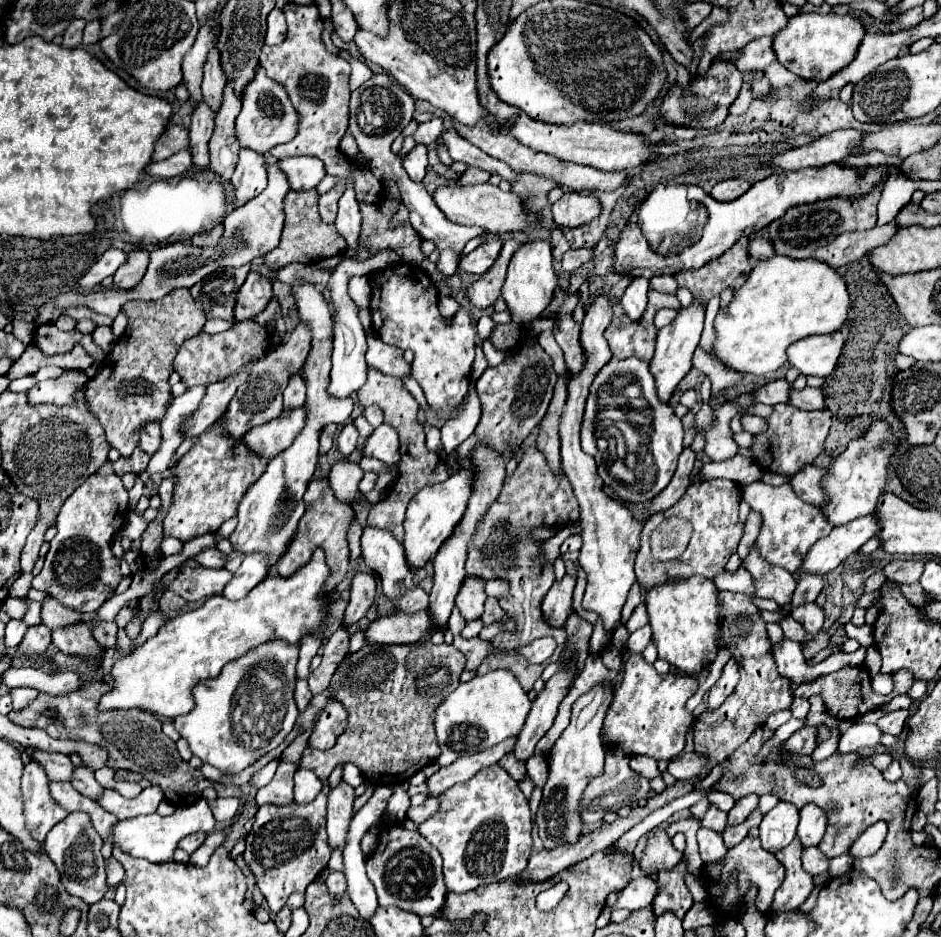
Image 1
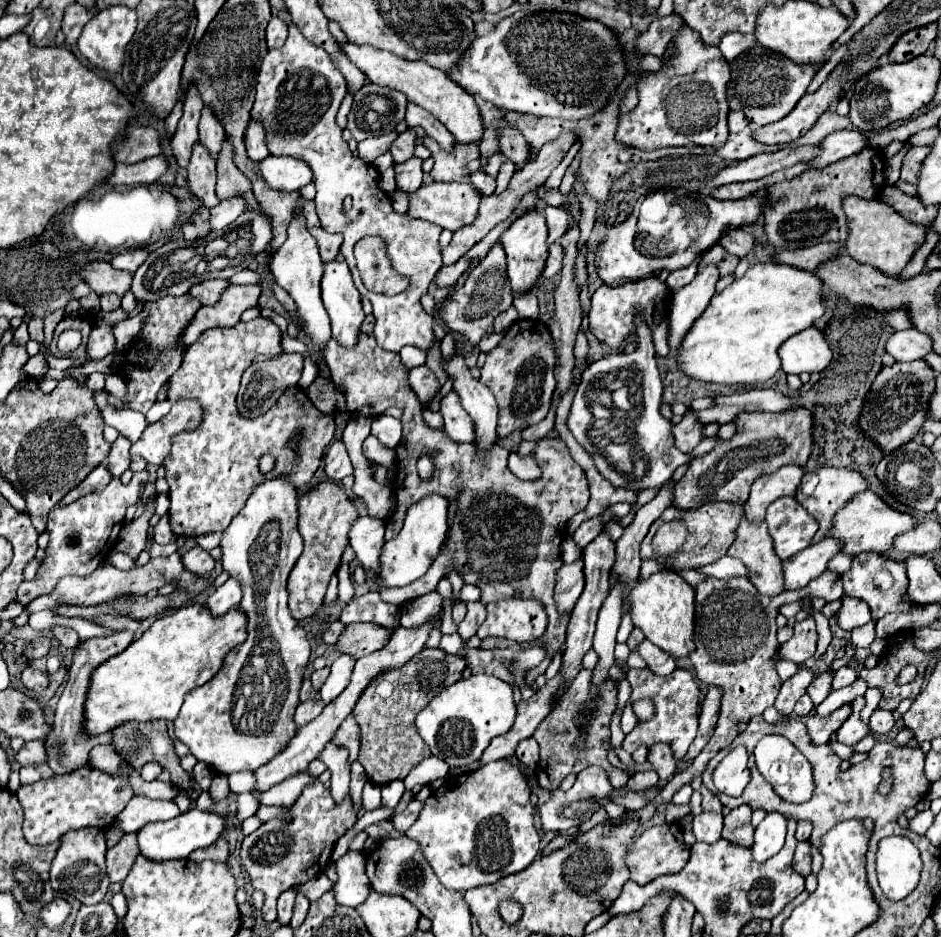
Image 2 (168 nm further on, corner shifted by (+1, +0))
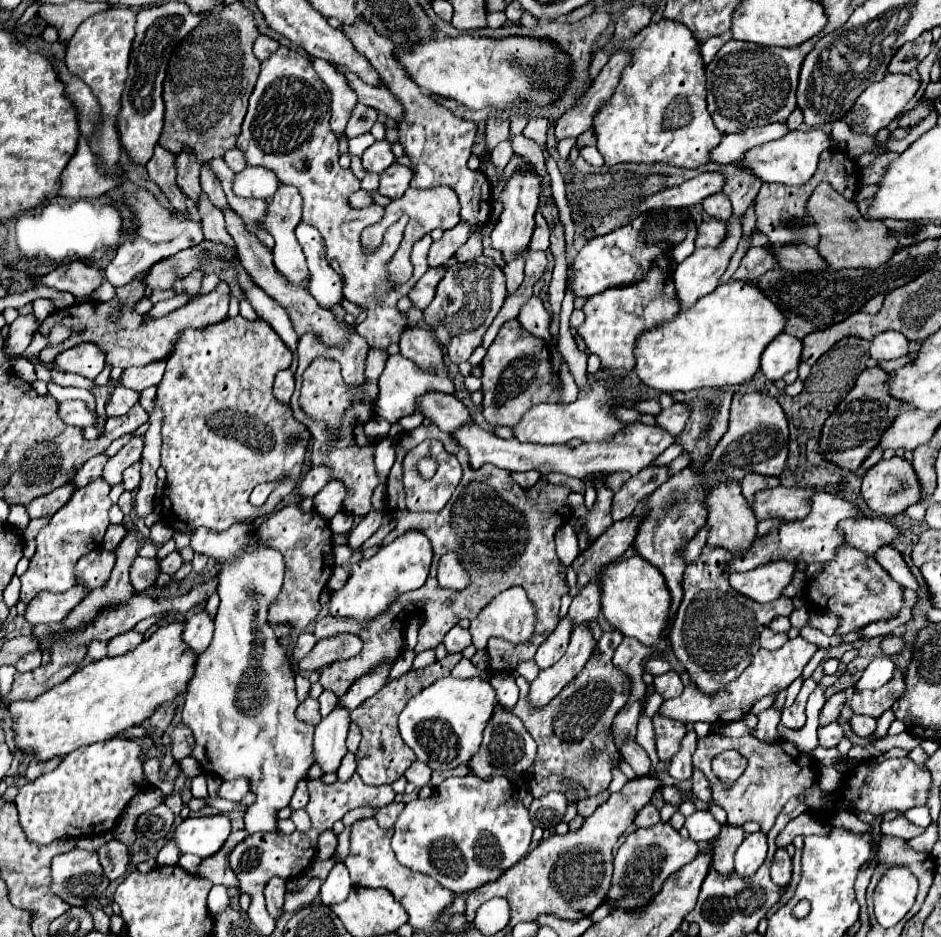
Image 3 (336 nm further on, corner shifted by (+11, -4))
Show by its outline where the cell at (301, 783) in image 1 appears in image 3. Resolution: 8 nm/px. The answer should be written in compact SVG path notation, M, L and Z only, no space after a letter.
M208 797L206 800L206 804L216 809L218 812L222 812L222 813L226 813L234 809L238 809L238 810L246 809L245 806L243 806L238 802L231 802L220 797L216 797L216 798Z

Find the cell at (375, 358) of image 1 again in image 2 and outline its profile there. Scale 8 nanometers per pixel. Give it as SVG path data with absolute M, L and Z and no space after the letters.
M418 365L418 367L408 369L408 385L416 391L420 401L430 401L438 391L436 375L426 365Z

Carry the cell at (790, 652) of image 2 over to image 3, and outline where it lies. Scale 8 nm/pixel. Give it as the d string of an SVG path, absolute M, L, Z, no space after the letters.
M800 635L796 639L786 641L776 651L760 649L752 657L752 663L748 665L748 669L740 677L736 677L726 689L722 689L722 693L716 693L714 697L706 697L706 693L698 693L698 689L694 689L694 681L690 681L684 687L682 695L674 699L666 699L662 703L662 707L658 709L658 713L662 713L664 717L670 717L674 721L682 721L682 723L696 723L696 721L730 723L730 721L740 721L742 717L746 717L746 713L752 709L752 705L758 699L762 699L764 695L778 693L782 689L786 689L796 677L800 677L804 665L810 661L810 657L816 653L816 649L818 647L814 643L808 643Z

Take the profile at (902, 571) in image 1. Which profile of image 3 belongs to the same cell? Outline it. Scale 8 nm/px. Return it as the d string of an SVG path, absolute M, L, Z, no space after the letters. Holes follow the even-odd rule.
M848 547L834 557L834 561L824 563L824 569L808 581L806 585L806 601L814 611L826 609L834 613L840 619L840 625L836 629L838 635L856 631L868 623L890 619L894 617L902 607L912 607L916 603L916 593L898 585L876 561L874 557ZM874 583L874 591L872 591Z

